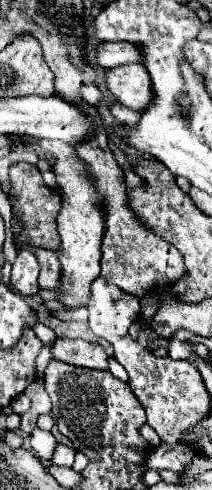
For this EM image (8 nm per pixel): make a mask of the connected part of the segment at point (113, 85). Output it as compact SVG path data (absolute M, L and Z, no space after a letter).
M124 64L106 70L104 78L108 90L128 108L144 112L152 100L152 84L142 64Z

